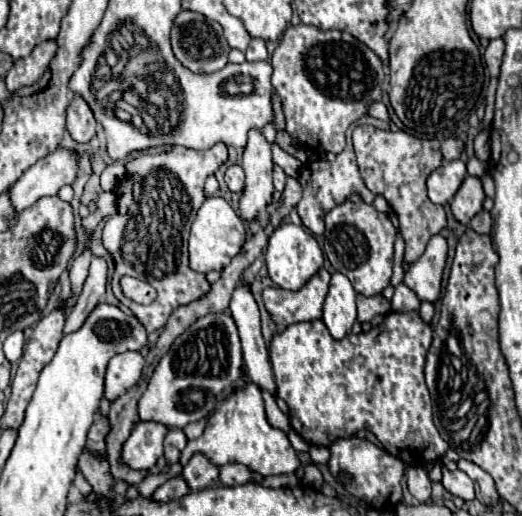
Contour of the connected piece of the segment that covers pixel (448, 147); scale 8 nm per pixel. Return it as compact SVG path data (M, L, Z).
M450 137L450 139L446 139L444 143L442 143L442 157L444 157L444 161L454 161L454 159L458 159L460 157L460 153L462 153L462 141L458 141L458 139L454 139L454 137Z

